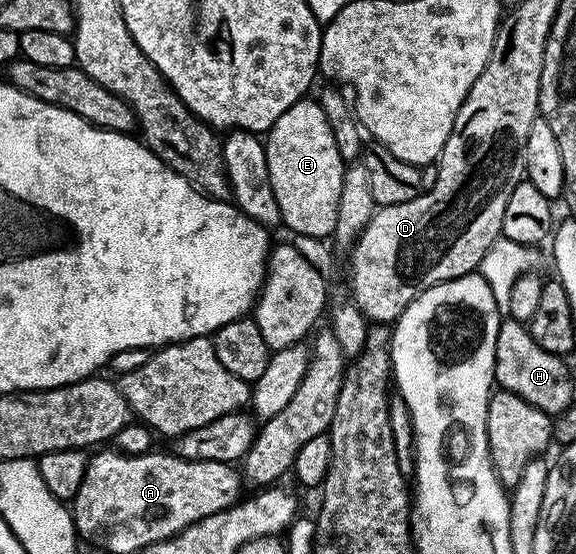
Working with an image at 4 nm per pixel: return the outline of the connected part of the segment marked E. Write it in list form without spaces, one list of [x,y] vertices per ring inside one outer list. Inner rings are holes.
[[[306,97],[291,105],[291,109],[287,109],[287,113],[283,113],[283,117],[279,117],[279,121],[269,128],[263,142],[267,173],[270,174],[271,189],[279,205],[281,223],[289,226],[295,234],[306,235],[309,239],[332,236],[339,213],[339,189],[343,189],[343,173],[347,163],[339,157],[339,149],[335,149],[335,137],[331,133],[327,113],[323,113],[316,98]]]

